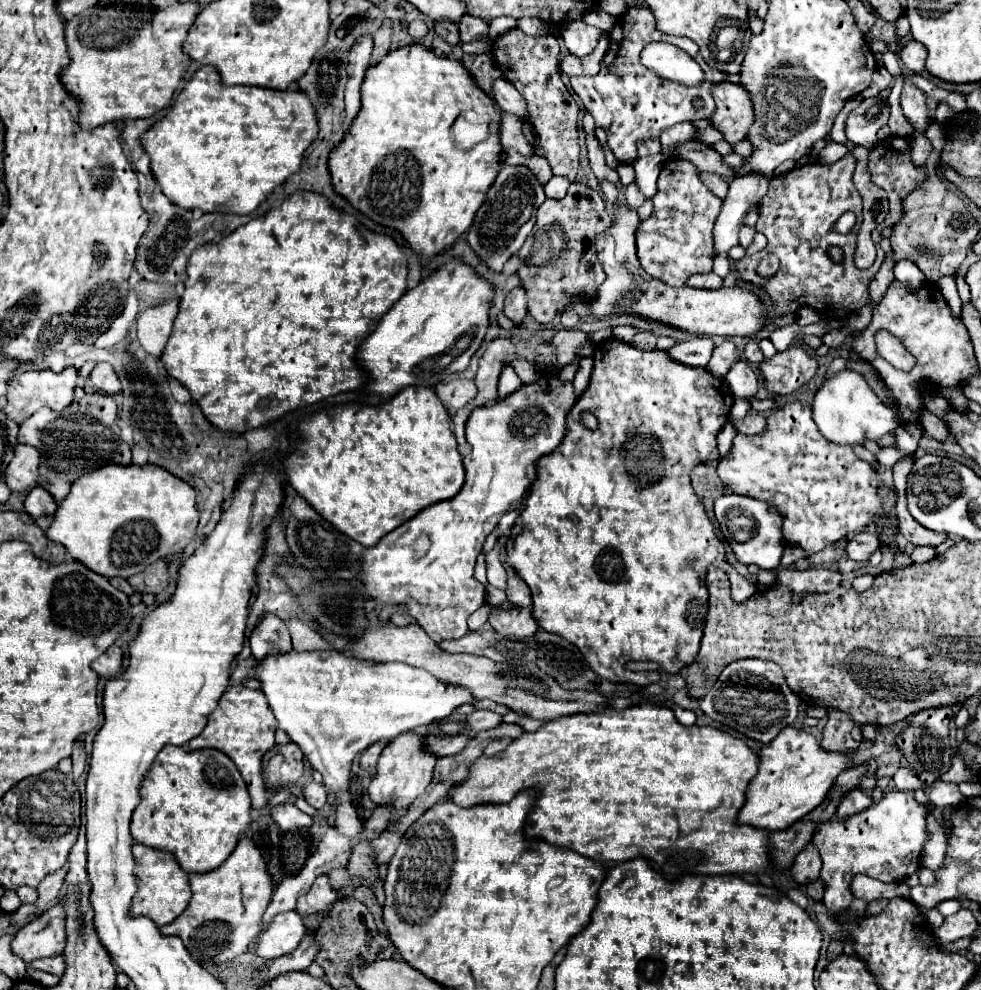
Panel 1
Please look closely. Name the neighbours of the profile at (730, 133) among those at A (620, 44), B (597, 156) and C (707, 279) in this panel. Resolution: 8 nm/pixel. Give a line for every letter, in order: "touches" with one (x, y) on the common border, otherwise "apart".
A: touches (714, 98)
B: apart
C: apart

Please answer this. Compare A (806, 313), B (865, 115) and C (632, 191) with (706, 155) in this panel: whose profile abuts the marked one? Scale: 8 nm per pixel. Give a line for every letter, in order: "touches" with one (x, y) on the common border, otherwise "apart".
A: apart
B: apart
C: apart

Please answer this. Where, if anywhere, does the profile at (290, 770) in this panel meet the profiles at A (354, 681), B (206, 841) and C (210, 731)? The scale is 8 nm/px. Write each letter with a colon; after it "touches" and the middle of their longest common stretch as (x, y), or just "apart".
A: touches (300, 748)
B: apart
C: touches (260, 771)

